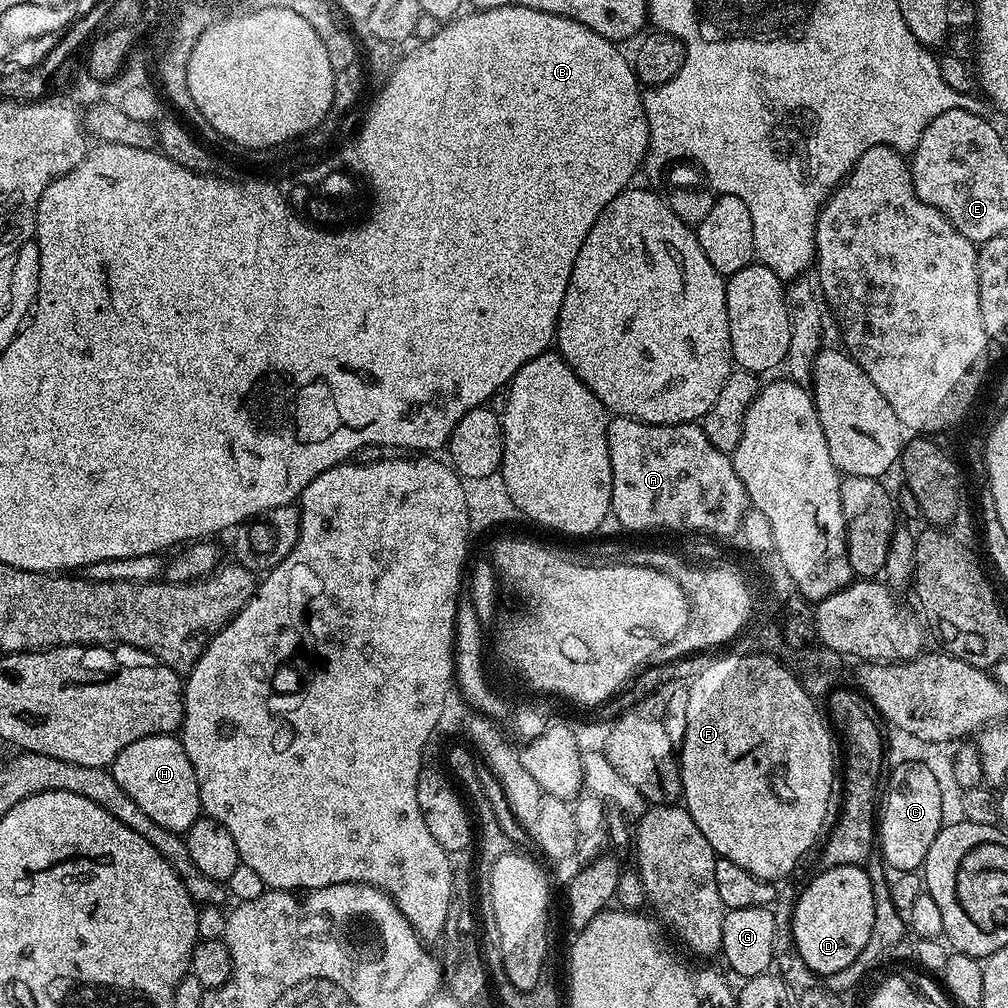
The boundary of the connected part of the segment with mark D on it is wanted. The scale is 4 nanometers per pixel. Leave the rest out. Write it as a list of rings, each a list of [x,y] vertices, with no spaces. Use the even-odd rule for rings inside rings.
[[[838,865],[824,868],[799,889],[793,911],[792,934],[802,962],[821,978],[827,978],[857,963],[860,955],[873,943],[874,890],[861,865]]]

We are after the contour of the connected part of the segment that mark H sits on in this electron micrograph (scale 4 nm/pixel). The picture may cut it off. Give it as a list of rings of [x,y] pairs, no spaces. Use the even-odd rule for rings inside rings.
[[[175,735],[151,736],[138,742],[130,742],[122,754],[110,765],[112,777],[158,822],[158,826],[166,826],[171,832],[187,833],[188,828],[202,815],[200,807],[200,791],[194,774],[194,766],[190,766],[190,758],[186,758],[183,743]]]

